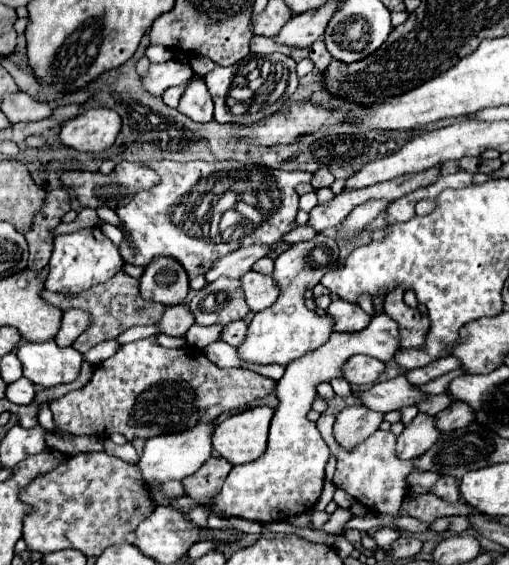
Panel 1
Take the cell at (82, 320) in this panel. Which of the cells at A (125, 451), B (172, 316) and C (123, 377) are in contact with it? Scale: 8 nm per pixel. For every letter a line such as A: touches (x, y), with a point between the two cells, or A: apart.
A: apart
B: apart
C: apart

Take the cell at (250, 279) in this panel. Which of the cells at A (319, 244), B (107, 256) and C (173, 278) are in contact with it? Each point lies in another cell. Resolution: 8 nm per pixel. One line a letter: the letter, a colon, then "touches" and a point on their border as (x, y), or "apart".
A: touches (276, 297)
B: apart
C: apart

